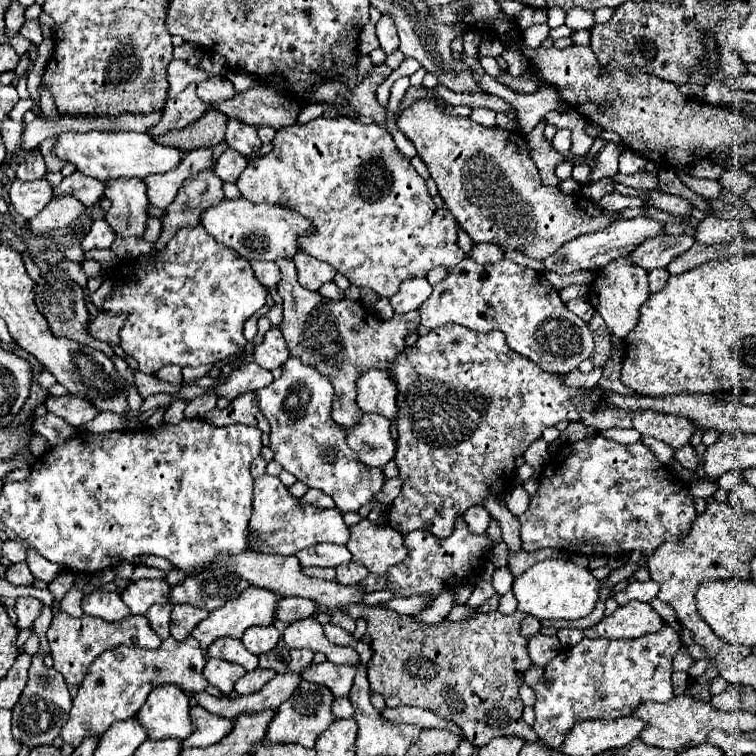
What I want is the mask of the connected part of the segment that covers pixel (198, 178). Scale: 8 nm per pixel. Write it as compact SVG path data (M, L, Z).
M204 169L196 175L190 175L178 189L176 199L166 209L166 215L162 217L162 233L156 241L156 247L164 251L172 235L178 233L182 227L197 227L200 223L200 215L212 203L224 199L222 193L222 181L214 177L212 169Z

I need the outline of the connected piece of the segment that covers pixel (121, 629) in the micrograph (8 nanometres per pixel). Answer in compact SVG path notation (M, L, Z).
M58 611L52 617L46 637L48 637L52 657L54 657L54 669L64 675L68 685L76 685L76 687L84 681L84 675L88 667L94 663L94 659L100 657L104 651L110 651L120 645L136 645L144 649L158 649L162 645L162 639L156 635L156 631L152 631L144 615L128 615L120 621L110 623L104 619L90 617L90 615L70 617L66 611Z

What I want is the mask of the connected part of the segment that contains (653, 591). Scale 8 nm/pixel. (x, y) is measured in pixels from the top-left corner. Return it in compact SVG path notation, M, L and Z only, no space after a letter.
M650 579L650 581L632 581L632 583L628 583L626 589L622 589L622 591L614 591L614 589L610 591L610 597L612 597L618 605L626 605L626 603L632 601L632 599L650 603L656 595L658 595L658 583L654 583L652 579Z

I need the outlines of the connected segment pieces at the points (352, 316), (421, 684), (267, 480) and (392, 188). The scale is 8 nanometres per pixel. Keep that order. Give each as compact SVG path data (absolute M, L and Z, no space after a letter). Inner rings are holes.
M278 259L276 265L280 267L280 285L278 285L278 295L282 297L282 309L284 309L284 319L280 323L280 331L288 343L288 349L292 353L292 357L298 357L304 365L314 367L316 371L320 371L320 375L328 375L332 387L334 387L334 405L332 405L332 419L338 425L344 427L356 427L364 415L364 411L360 411L360 407L356 405L356 381L360 375L364 375L366 371L370 371L372 367L376 369L388 369L390 363L396 361L396 357L406 349L404 339L410 333L418 333L418 325L420 325L420 315L418 311L410 311L406 315L394 315L392 319L384 321L378 319L372 311L368 311L362 303L352 301L352 299L340 299L340 301L332 301L322 297L316 291L308 291L304 289L298 279L296 279L296 267L290 259Z
M344 607L344 611L368 621L366 633L372 647L372 659L368 661L368 681L372 693L378 693L384 699L396 695L402 705L430 709L442 719L454 721L464 731L464 737L476 747L482 747L500 735L538 743L538 735L522 719L524 705L518 697L518 689L524 683L524 671L532 665L528 655L528 641L520 635L520 625L526 619L524 611L514 611L512 615L502 615L500 611L476 613L464 621L444 619L436 625L426 625L412 615L400 615L384 607Z
M262 475L254 479L254 513L250 519L250 529L254 529L260 535L258 547L252 549L278 555L294 555L300 549L318 543L346 545L350 539L350 527L344 523L342 513L336 511L336 507L332 509L320 509L314 505L300 507L298 499L294 499L282 485L282 481L272 475Z
M314 119L306 125L292 125L292 127L282 127L276 131L276 137L272 141L272 151L264 157L258 157L258 159L250 159L248 167L242 171L240 179L236 181L240 193L244 199L250 199L252 203L270 203L270 205L282 205L282 207L288 207L288 209L294 209L296 213L304 215L310 223L312 223L312 231L308 231L306 235L300 235L298 241L300 241L300 247L304 247L304 251L328 265L332 265L336 271L340 271L344 277L350 279L350 283L358 285L358 287L370 287L372 291L380 293L382 297L392 297L396 291L398 291L398 285L408 279L408 277L426 277L426 273L436 267L436 265L444 265L446 269L448 267L454 267L456 263L460 263L466 253L458 247L458 237L456 237L456 221L452 217L452 213L448 209L438 209L426 189L426 183L424 179L416 173L416 169L412 167L410 159L406 155L402 155L390 133L380 127L380 125L362 125L362 123L356 123L352 119Z

